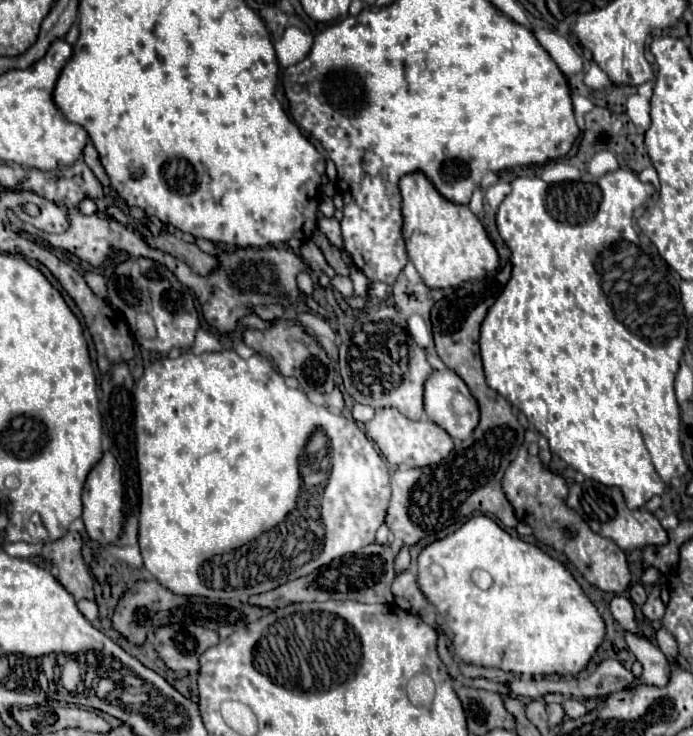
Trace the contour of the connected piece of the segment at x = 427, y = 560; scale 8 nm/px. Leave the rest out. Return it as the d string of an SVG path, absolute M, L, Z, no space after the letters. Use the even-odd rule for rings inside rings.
M480 514L464 522L446 538L434 540L418 554L418 588L424 598L438 610L452 632L450 648L466 664L500 668L504 672L544 676L544 674L578 674L594 656L604 636L602 616L572 578L570 570L544 554L538 546L512 538L492 518ZM472 570L484 570L492 576L492 586L482 590L472 580Z

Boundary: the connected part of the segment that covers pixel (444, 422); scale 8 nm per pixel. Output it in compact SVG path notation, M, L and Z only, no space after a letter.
M434 370L430 374L430 378L426 380L424 394L426 394L426 416L432 422L436 422L440 428L444 428L454 440L466 440L472 436L472 432L479 422L480 412L468 386L464 384L464 380L456 372Z

